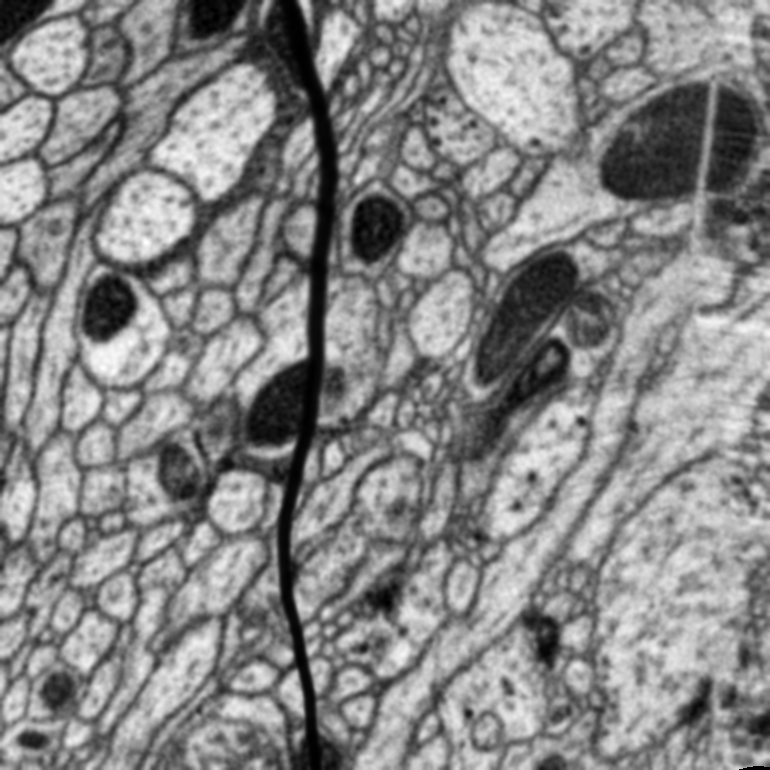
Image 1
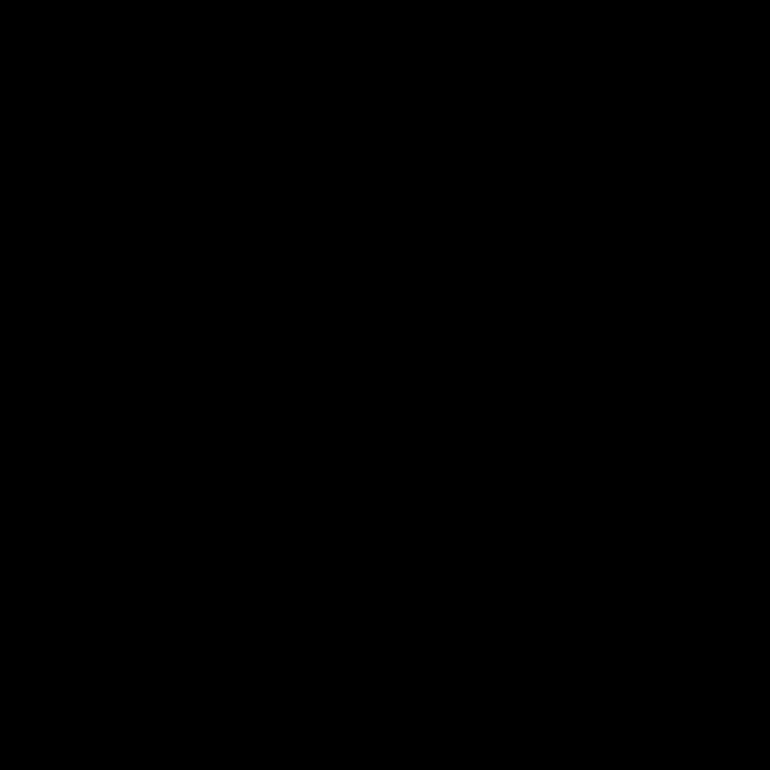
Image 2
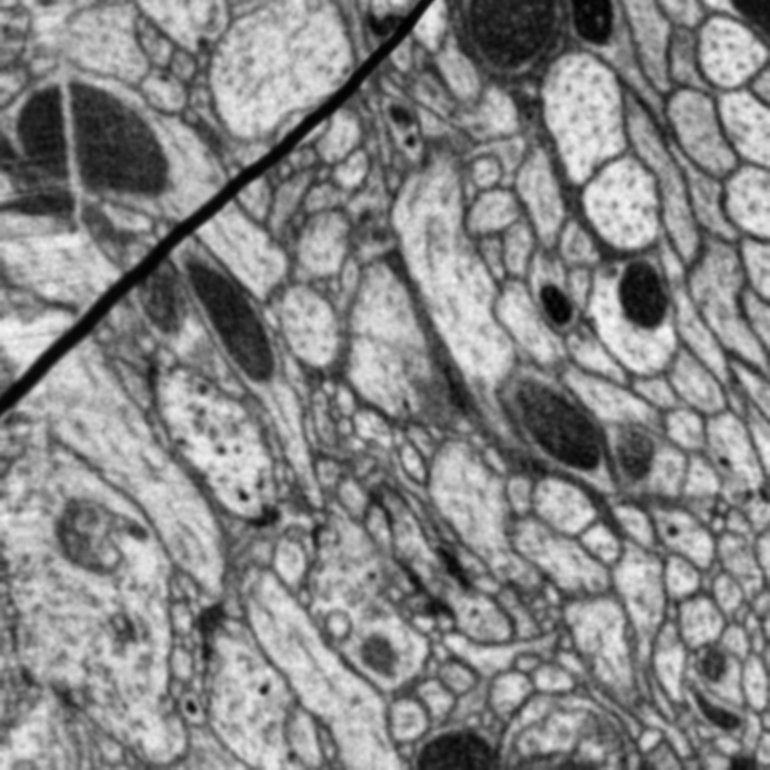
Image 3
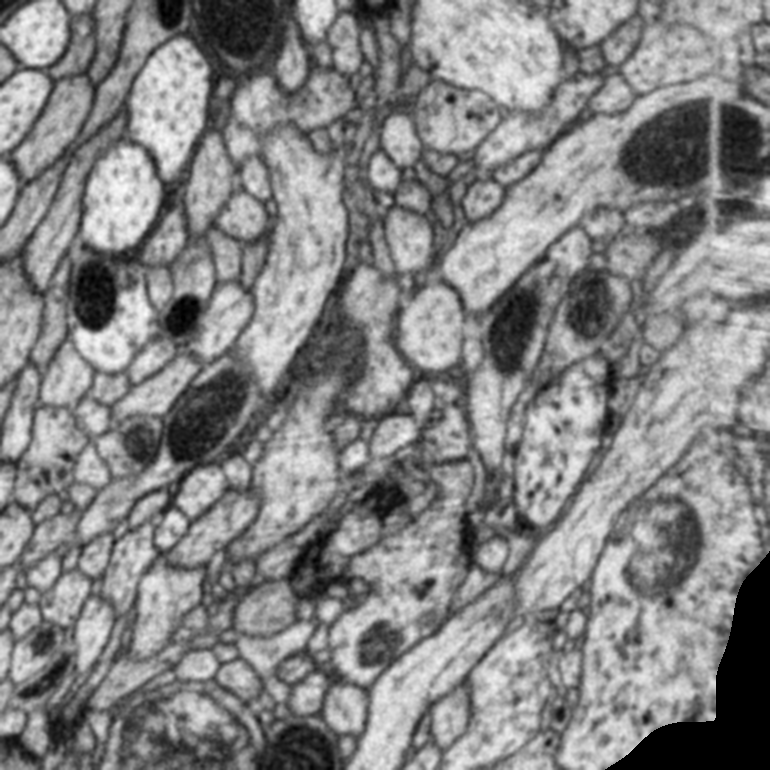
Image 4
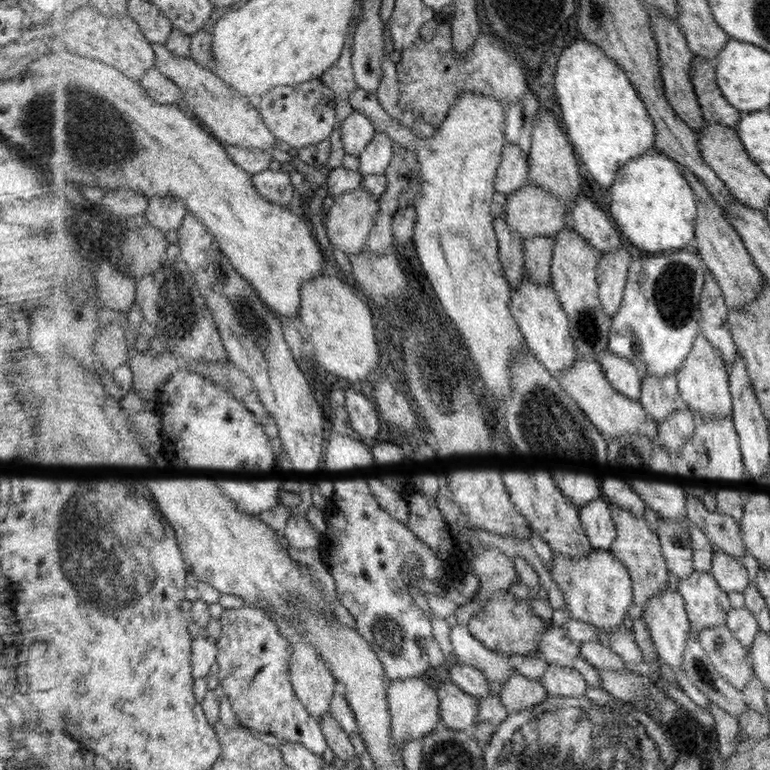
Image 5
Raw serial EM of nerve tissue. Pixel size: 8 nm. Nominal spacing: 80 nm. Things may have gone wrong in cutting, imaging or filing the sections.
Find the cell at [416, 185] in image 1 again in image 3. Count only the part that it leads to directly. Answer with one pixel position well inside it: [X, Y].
[352, 173]

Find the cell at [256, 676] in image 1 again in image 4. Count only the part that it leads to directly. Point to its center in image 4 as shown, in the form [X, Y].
[200, 665]

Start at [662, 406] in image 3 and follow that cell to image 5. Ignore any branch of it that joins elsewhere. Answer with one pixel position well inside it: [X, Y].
[660, 398]

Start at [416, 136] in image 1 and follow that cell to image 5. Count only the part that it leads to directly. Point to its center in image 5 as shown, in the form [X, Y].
[356, 132]

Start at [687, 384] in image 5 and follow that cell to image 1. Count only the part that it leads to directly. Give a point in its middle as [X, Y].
[82, 401]

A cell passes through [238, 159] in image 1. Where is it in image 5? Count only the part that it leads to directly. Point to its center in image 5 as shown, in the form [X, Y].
[604, 118]

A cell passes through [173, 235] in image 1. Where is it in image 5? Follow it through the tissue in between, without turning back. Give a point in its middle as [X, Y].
[653, 203]

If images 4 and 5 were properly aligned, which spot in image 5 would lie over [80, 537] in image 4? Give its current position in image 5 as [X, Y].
[692, 540]

